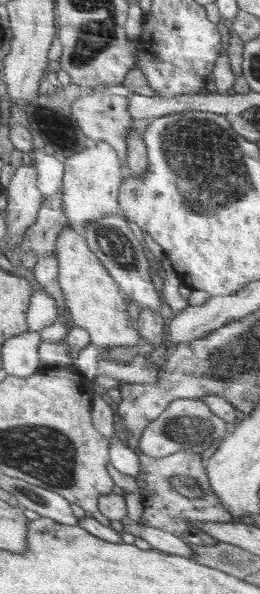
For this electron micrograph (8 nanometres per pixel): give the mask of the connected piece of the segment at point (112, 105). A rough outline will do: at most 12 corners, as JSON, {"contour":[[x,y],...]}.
{"contour":[[82,96],[71,106],[91,144],[106,142],[127,159],[131,100]]}

